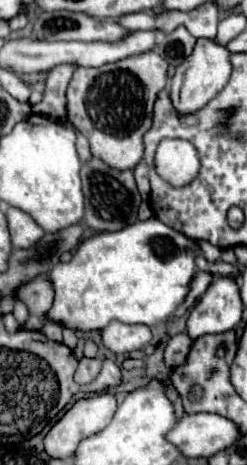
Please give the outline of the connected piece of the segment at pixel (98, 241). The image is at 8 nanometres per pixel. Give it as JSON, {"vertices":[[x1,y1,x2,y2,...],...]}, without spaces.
{"vertices":[[155,216,117,232,101,232,85,240,71,262,51,270,55,302,49,320,65,322,81,332,105,328,113,318,125,324,155,326,167,322,185,302,195,272,195,252,189,248,189,238]]}

